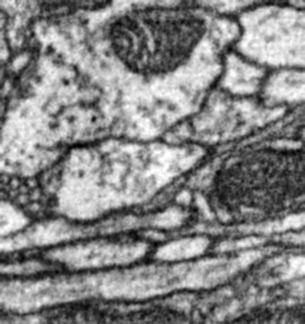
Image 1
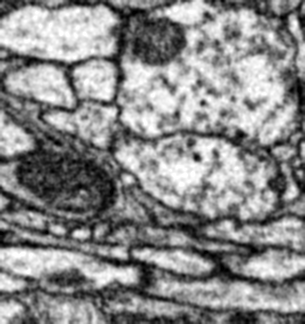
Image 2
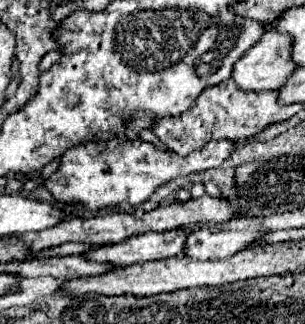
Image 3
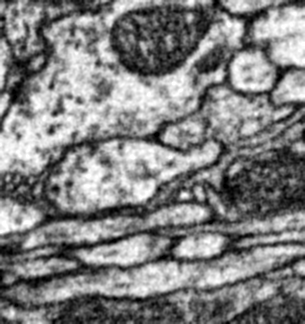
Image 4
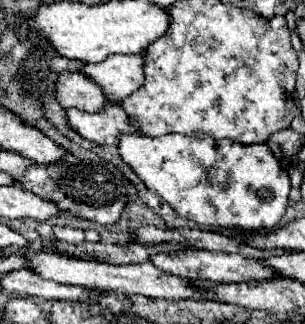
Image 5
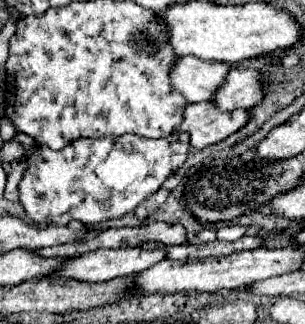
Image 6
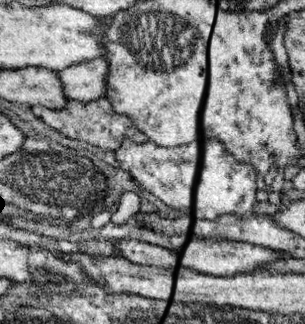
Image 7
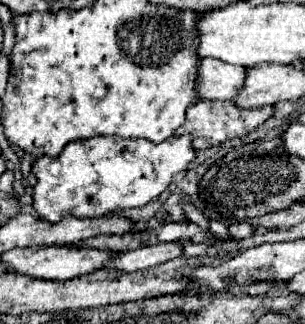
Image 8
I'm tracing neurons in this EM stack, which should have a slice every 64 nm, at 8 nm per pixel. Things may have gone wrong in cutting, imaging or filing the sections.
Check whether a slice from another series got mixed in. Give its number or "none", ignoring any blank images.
none

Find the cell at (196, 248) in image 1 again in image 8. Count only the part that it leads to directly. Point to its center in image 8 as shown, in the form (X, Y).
(143, 258)

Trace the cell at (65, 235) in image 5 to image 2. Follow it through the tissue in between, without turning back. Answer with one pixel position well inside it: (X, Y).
(83, 233)

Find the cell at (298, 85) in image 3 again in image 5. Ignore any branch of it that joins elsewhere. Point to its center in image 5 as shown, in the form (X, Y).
(75, 90)

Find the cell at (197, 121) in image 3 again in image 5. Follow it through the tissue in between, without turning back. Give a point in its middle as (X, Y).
(103, 129)

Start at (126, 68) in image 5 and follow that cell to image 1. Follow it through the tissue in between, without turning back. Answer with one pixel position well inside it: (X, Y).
(241, 79)

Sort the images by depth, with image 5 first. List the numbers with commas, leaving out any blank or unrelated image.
5, 6, 2, 8, 7, 1, 4, 3

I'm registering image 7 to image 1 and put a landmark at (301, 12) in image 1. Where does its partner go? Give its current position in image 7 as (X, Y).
(9, 13)

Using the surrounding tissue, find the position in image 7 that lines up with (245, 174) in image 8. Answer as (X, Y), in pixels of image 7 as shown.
(68, 176)

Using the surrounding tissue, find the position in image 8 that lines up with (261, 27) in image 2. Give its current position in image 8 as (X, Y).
(43, 27)

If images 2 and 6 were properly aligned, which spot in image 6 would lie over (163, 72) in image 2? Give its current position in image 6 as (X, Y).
(141, 72)

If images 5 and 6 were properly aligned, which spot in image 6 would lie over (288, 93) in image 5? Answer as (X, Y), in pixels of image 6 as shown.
(16, 93)

